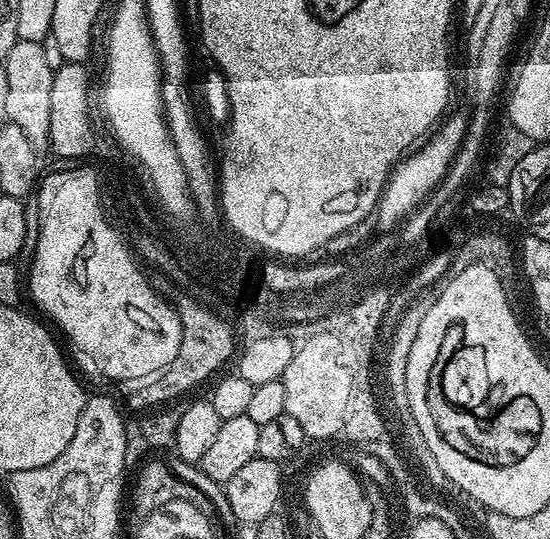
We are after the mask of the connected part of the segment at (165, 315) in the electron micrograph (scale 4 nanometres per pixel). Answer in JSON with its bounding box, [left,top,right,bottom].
[26,166,180,382]

